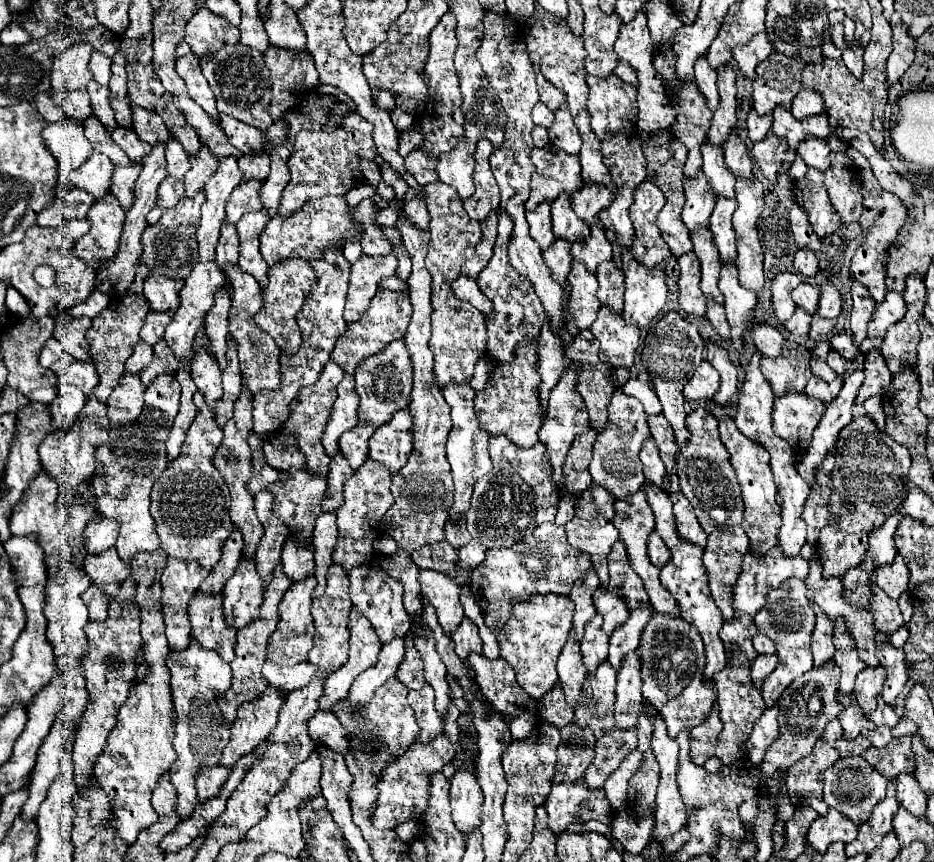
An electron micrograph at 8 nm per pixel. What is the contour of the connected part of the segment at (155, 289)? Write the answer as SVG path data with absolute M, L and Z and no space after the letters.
M151 272L147 276L143 292L149 300L149 306L153 312L175 312L179 308L179 290L183 288L183 280L159 276L157 272Z

